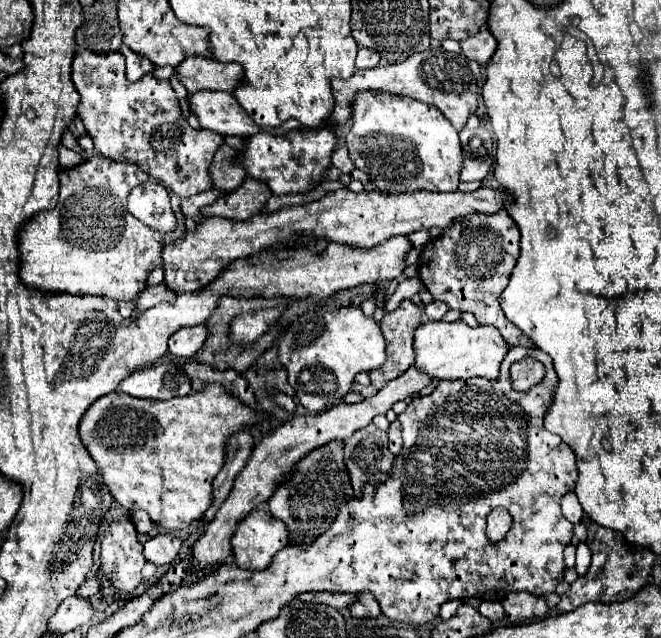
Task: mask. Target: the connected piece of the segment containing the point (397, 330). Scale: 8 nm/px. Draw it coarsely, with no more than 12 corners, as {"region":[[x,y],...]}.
{"region":[[412,300],[382,318],[388,360],[368,372],[386,386],[414,364],[420,308]]}

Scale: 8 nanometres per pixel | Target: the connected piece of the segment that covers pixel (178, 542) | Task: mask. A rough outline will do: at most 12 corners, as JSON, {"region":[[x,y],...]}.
{"region":[[158,534],[144,544],[144,556],[168,566],[184,548],[182,538]]}

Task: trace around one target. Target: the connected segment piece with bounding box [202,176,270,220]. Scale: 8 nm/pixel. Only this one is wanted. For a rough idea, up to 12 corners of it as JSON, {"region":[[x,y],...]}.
{"region":[[246,178],[202,208],[202,216],[248,220],[270,198],[264,182]]}

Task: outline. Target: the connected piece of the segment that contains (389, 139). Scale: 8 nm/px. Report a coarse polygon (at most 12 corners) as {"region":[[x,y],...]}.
{"region":[[358,92],[346,146],[382,192],[452,192],[458,132],[434,106]]}

